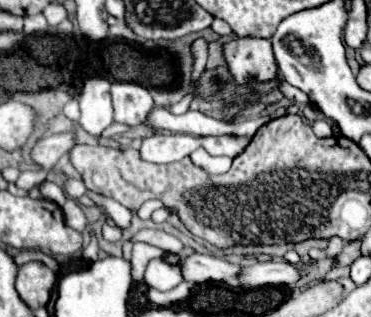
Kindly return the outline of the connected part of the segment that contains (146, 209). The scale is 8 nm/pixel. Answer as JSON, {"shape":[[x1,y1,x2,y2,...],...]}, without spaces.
{"shape":[[148,200,140,207,137,214,143,220,149,219,152,213,160,206,163,206,163,203,160,200]]}

